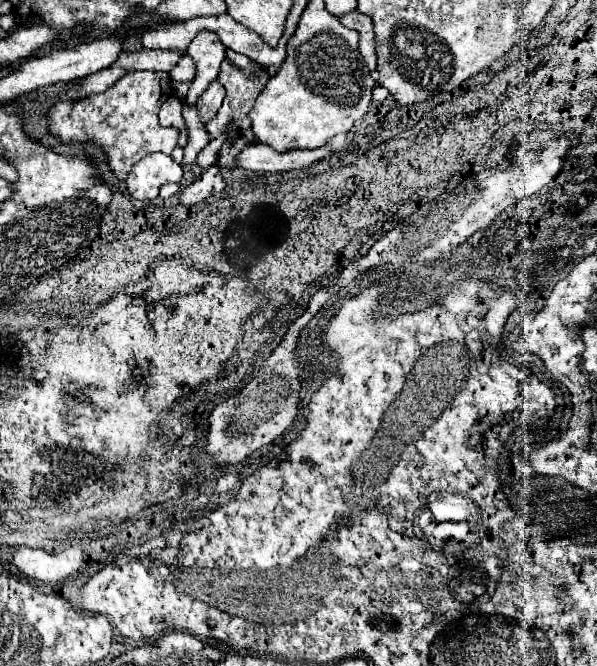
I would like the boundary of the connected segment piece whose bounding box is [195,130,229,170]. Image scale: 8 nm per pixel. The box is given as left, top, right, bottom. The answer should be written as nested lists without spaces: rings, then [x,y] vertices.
[[[227,130],[221,138],[215,138],[213,142],[209,142],[209,146],[205,146],[205,148],[199,152],[195,164],[197,164],[201,170],[207,170],[207,168],[211,168],[211,166],[215,164],[215,152],[219,152],[219,148],[221,148],[221,144],[225,142],[227,136],[229,136],[229,130]]]

